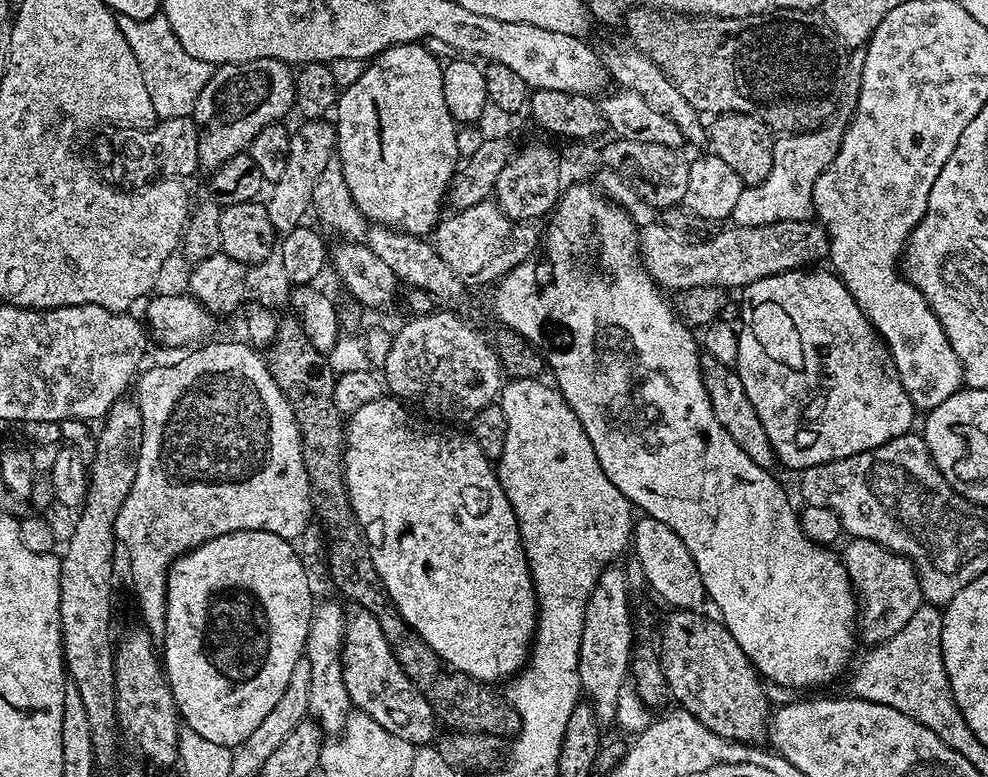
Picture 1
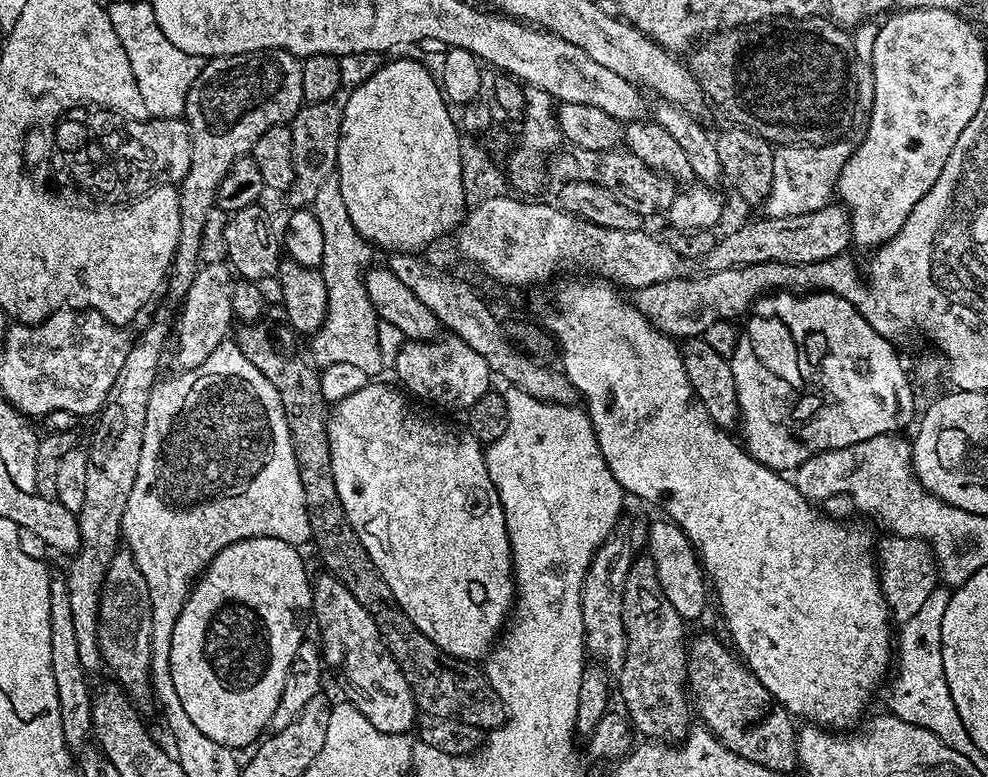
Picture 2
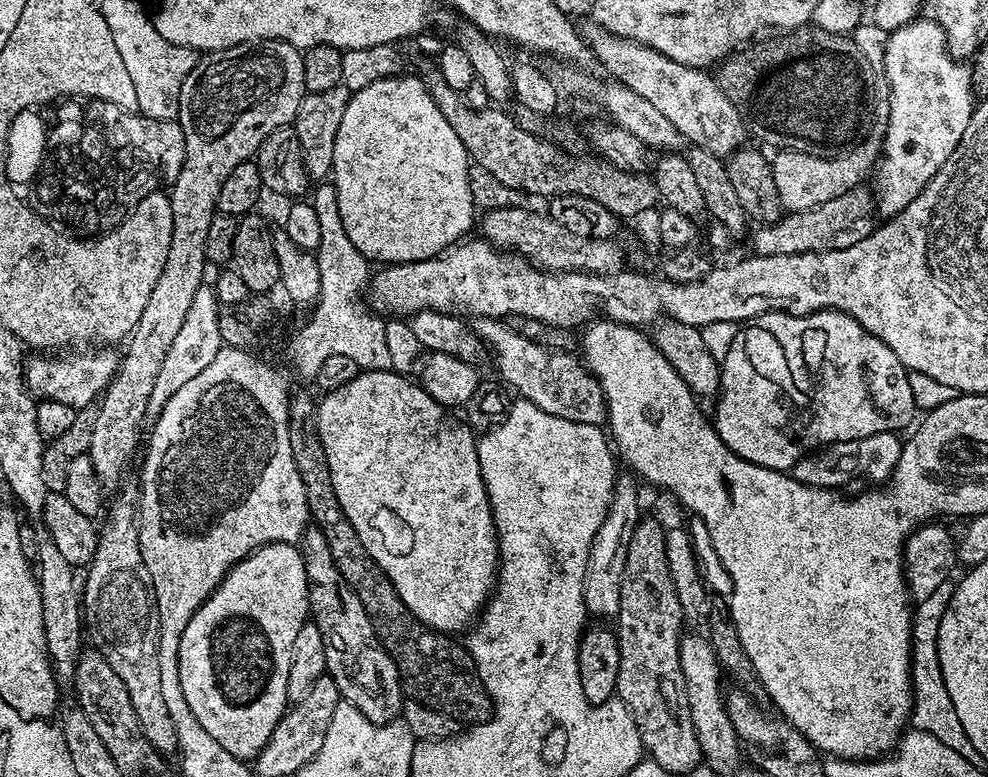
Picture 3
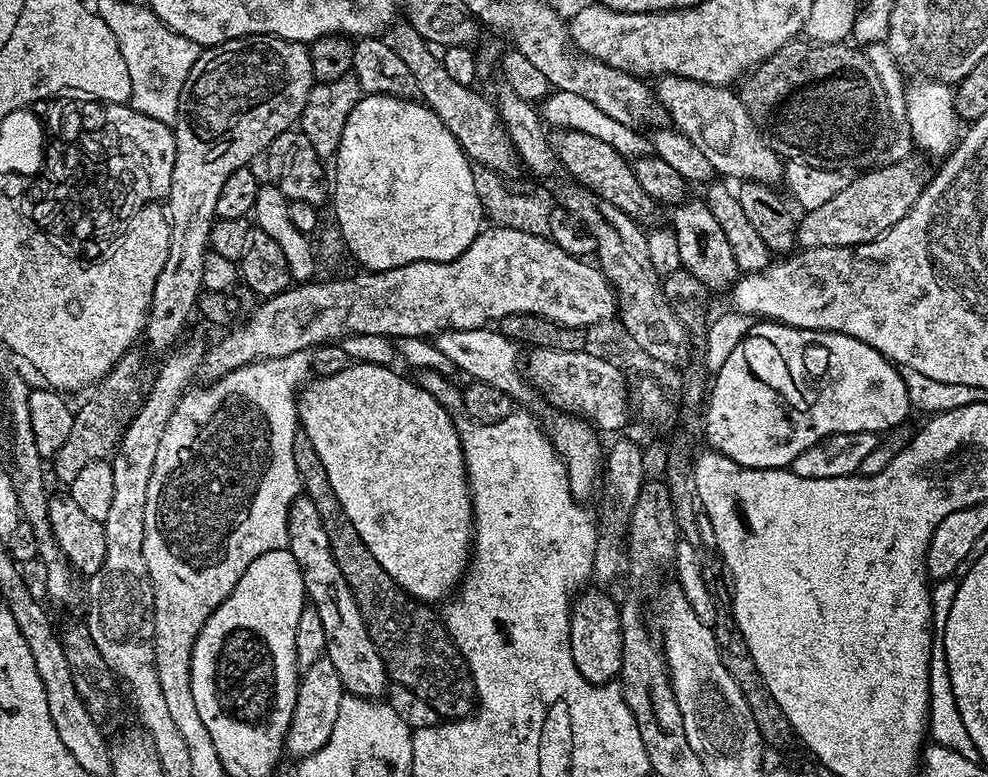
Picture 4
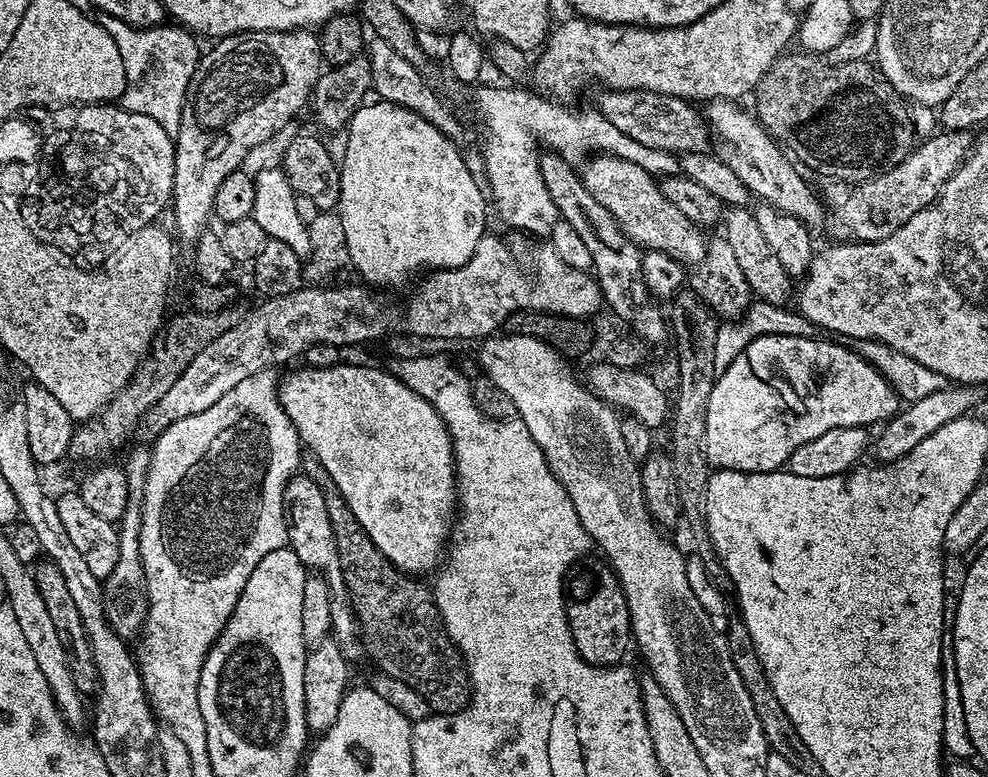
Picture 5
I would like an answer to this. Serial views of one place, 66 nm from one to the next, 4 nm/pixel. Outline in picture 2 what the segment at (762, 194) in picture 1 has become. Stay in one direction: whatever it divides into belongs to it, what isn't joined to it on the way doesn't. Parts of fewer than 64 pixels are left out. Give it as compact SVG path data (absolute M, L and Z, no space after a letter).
M851 139L835 140L829 144L786 144L774 151L774 182L762 208L768 216L810 214L833 203L836 180L852 157Z

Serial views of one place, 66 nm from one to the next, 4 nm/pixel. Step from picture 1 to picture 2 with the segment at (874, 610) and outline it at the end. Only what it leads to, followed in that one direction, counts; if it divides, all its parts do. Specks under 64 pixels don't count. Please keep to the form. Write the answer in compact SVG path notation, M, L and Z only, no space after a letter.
M889 535L887 539L878 544L880 589L884 591L891 619L901 625L920 615L926 598L930 598L930 594L938 587L938 569L925 540L894 535Z

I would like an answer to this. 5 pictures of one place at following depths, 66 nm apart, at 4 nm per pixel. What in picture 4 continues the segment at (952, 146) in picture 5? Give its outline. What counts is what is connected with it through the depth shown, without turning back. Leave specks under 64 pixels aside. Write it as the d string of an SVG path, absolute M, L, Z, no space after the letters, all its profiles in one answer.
M888 164L885 168L873 166L859 174L853 175L845 186L830 202L823 206L809 208L799 217L796 225L796 242L801 249L806 248L855 248L858 244L865 244L871 240L877 240L894 222L906 218L910 206L920 197L920 192L926 183L925 177L912 172L908 164Z

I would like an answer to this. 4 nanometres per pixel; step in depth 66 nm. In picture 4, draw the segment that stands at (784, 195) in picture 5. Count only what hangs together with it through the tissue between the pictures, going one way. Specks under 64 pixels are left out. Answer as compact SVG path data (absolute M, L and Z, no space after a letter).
M662 76L655 81L654 91L661 106L668 111L669 121L706 154L713 173L733 176L736 182L757 180L773 186L784 180L785 161L776 157L775 147L768 148L765 133L756 127L731 87L694 82L681 76Z

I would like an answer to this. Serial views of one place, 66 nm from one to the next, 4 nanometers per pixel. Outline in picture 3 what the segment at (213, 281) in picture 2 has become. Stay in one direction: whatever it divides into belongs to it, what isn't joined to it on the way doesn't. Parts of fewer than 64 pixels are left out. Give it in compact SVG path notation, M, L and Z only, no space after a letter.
M208 284L200 286L198 293L194 296L190 311L174 337L174 343L170 345L170 351L162 362L162 370L158 370L158 378L154 381L154 390L150 393L149 417L155 418L162 414L166 402L174 398L174 394L187 389L191 379L197 374L202 374L214 358L218 358L220 349L225 347L224 339L220 333L220 309L222 305L217 299L215 289Z

